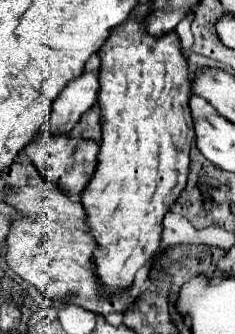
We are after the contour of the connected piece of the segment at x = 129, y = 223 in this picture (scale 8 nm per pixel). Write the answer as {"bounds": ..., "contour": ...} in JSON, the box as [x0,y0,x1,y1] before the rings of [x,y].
{"bounds":[82,16,194,292],"contour":[[[146,16],[142,18],[128,18],[124,20],[120,26],[116,26],[108,40],[104,42],[104,46],[100,48],[100,92],[98,92],[98,106],[102,110],[102,142],[100,142],[100,160],[98,160],[98,170],[94,172],[88,188],[82,192],[82,204],[88,212],[88,226],[92,230],[94,240],[98,242],[98,250],[94,256],[96,262],[96,274],[100,276],[102,282],[102,290],[104,292],[118,292],[124,288],[130,288],[130,284],[134,282],[134,274],[138,272],[138,268],[156,252],[158,242],[160,242],[160,232],[162,232],[162,218],[164,214],[170,210],[170,206],[176,202],[176,198],[180,196],[180,192],[186,186],[186,176],[188,176],[188,164],[190,164],[190,146],[194,142],[194,122],[192,122],[192,114],[190,114],[190,106],[188,100],[192,96],[192,80],[188,74],[188,62],[182,54],[180,48],[180,38],[176,32],[166,32],[162,36],[152,36],[146,28]]]}

